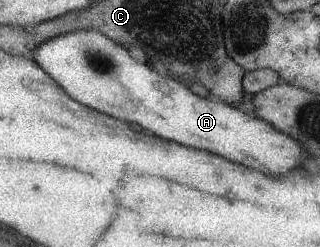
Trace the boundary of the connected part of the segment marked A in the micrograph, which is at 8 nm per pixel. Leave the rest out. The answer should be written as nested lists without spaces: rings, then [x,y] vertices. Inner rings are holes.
[[[76,30],[64,36],[44,40],[31,50],[32,56],[74,96],[74,100],[116,116],[130,124],[142,124],[160,138],[174,140],[194,148],[206,148],[228,160],[240,162],[268,174],[280,174],[300,164],[302,142],[276,128],[270,120],[248,115],[235,105],[214,102],[194,94],[183,80],[164,76],[150,64],[142,64],[132,54],[96,30]]]

